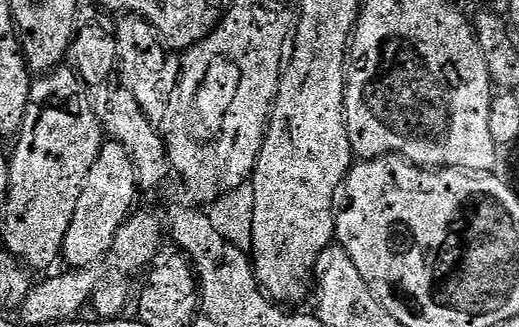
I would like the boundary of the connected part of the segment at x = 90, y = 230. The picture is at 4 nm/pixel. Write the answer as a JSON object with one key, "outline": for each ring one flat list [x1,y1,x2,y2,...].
{"outline":[[112,141,102,142,101,152,95,165,91,165,91,173,87,173,87,181,75,205,75,217,61,246,64,262,69,262,66,264,70,268,96,268,97,262,108,256,119,229,134,210,133,202,137,199,137,191,139,192,139,184,133,156,127,153,123,145]]}

